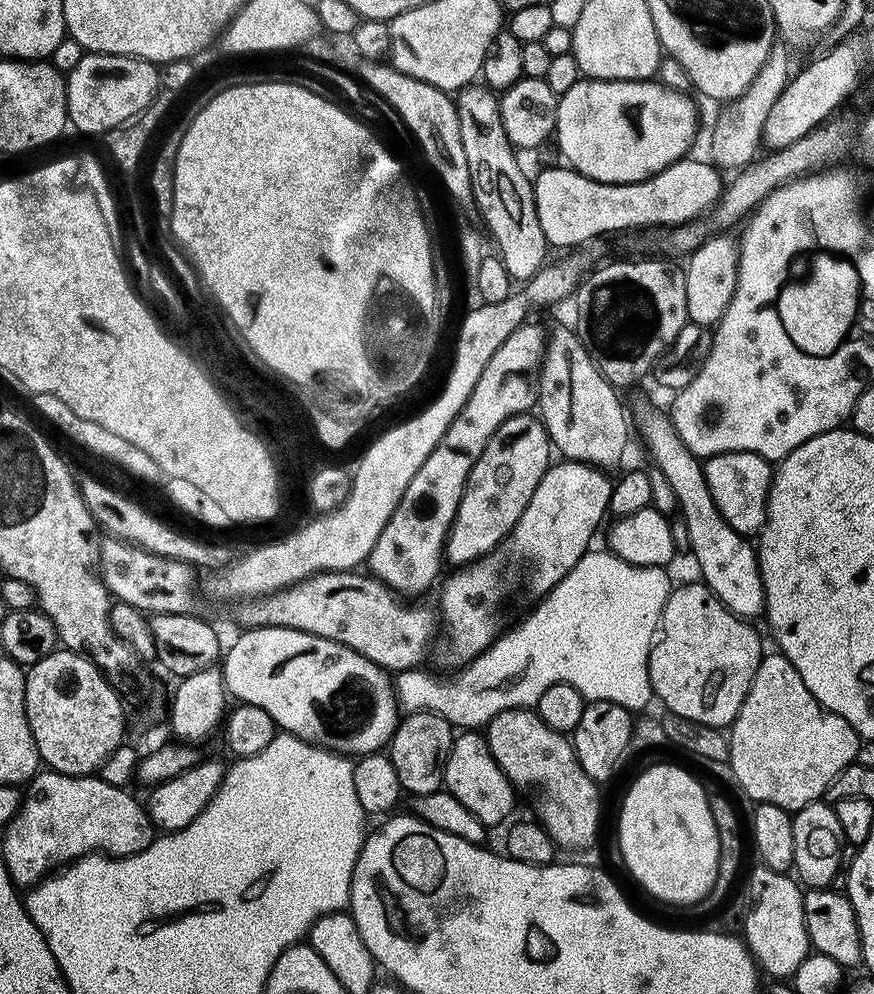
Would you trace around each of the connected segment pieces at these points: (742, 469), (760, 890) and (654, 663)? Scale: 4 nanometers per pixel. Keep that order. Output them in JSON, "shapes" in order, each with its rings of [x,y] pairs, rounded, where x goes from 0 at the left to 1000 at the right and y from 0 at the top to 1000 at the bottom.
{"shapes":[[[[828,455],[807,462],[803,474],[826,521],[831,521],[834,529],[847,538],[857,541],[864,540],[873,531],[874,521],[879,516],[879,493],[883,490],[884,468],[862,455]]],[[[865,871],[857,879],[856,919],[851,922],[849,945],[856,951],[860,965],[873,977],[875,974],[883,984],[910,983],[915,969],[927,961],[927,951],[920,919],[920,897],[905,880],[873,871]]],[[[804,586],[795,587],[770,591],[764,599],[760,617],[755,620],[753,639],[741,657],[741,681],[749,703],[756,704],[764,716],[789,722],[789,726],[828,734],[846,717],[863,685],[872,661],[870,640],[856,629],[859,627],[855,623],[841,620]]]]}

